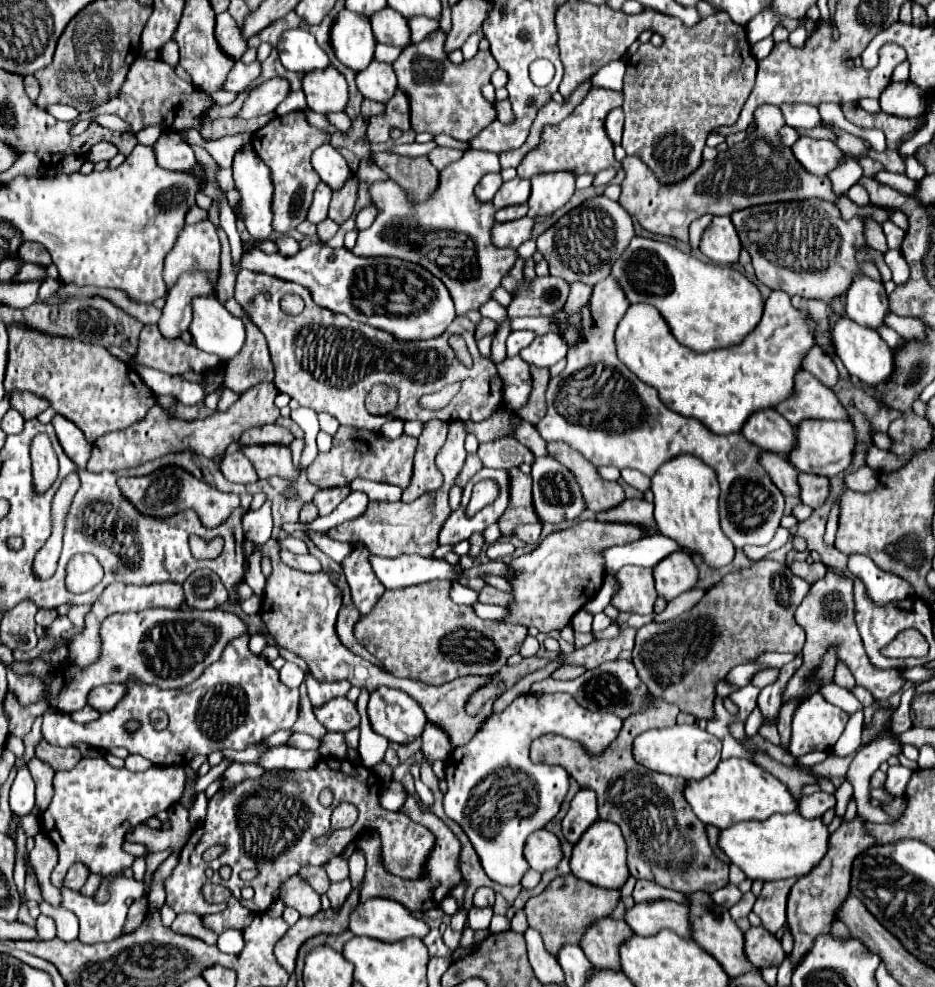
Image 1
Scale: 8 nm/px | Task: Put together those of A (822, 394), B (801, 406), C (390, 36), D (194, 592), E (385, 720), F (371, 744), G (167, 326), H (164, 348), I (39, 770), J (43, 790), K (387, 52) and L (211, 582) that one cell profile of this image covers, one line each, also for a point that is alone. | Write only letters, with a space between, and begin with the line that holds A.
A B
C
D L
E
F
G
H
I J
K

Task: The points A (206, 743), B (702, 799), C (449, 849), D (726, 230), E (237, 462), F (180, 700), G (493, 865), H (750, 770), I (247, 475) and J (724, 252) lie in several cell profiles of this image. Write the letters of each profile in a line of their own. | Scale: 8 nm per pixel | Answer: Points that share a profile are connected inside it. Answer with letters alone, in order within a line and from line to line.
A F
B H
C
D J
E I
G

